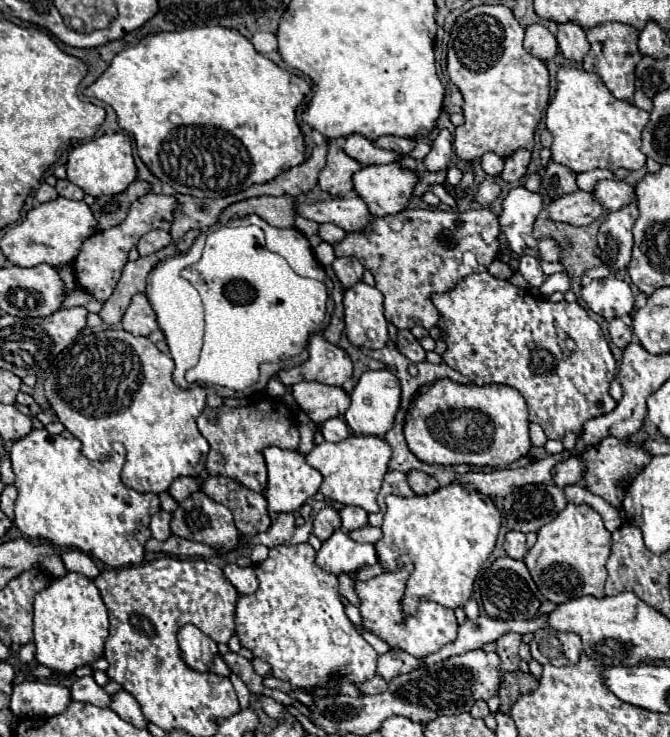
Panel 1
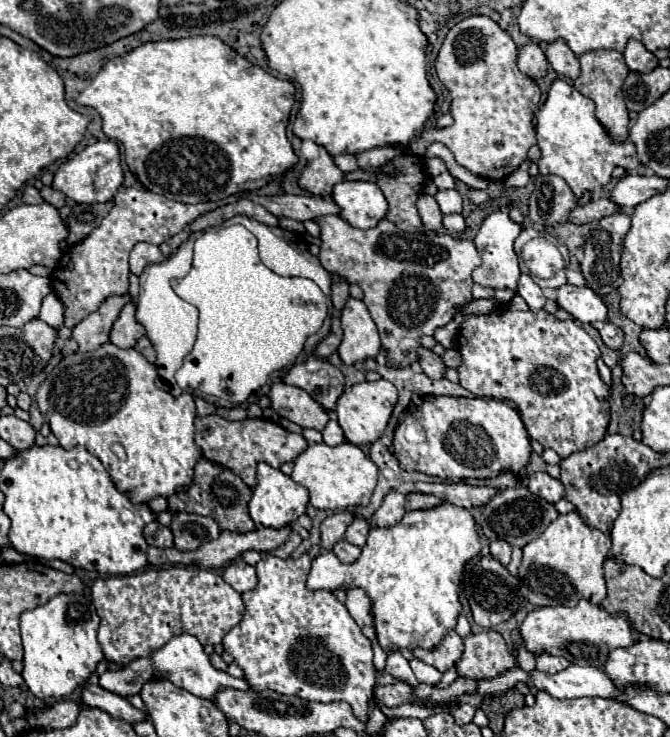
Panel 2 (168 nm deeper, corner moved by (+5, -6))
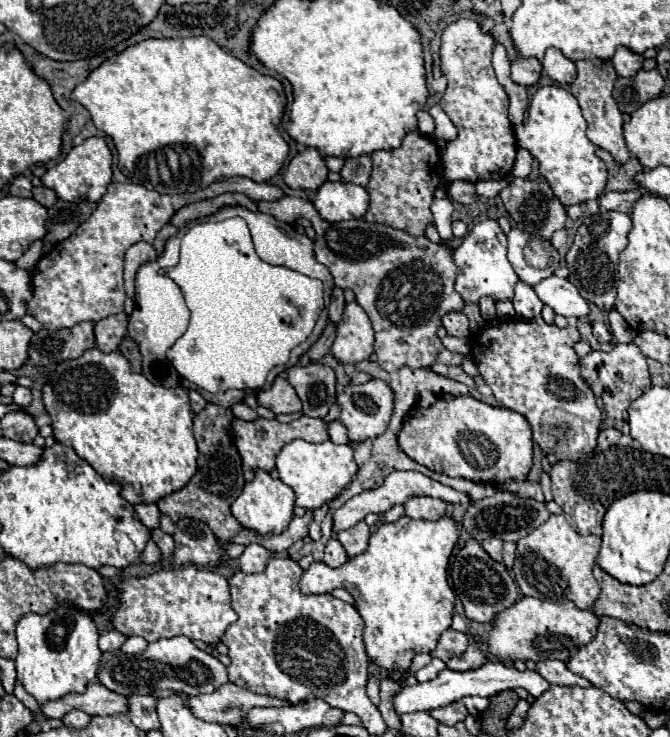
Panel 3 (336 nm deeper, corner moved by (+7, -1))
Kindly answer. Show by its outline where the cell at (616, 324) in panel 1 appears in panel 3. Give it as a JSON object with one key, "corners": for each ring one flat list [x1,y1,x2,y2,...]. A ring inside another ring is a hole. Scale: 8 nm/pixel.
{"corners":[[594,322,594,336,598,342,610,342,612,340,612,332,604,322]]}

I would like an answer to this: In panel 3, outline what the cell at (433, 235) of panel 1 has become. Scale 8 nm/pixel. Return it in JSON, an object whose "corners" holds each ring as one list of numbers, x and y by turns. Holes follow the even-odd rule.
{"corners":[[284,196,276,202,258,202,258,208,288,224,294,224,301,217,308,218,314,228,322,222,322,250,318,262,330,270,338,288,354,290,356,302,372,320,376,332,376,362,386,372,396,372,404,366,428,368,434,362,436,354,444,348,436,336,442,316,464,308,464,298,454,288,458,276,458,266,452,258,454,250,426,236,410,236,388,224,366,220,328,222,310,200,302,198]]}

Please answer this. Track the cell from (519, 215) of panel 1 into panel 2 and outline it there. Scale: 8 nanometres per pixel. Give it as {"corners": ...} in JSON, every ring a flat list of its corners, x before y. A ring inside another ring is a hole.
{"corners":[[494,211,484,219,482,227,478,229,474,237,476,251,482,257,482,265,472,271,474,283,482,287,490,287,490,289,516,289,516,283,520,279,520,267,518,267,518,257,512,245,514,245,514,239,520,235,520,231,522,231,522,225,512,223,508,213,504,211]]}

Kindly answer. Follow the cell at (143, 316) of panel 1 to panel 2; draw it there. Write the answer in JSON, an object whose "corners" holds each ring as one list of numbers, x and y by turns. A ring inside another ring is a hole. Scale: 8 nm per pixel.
{"corners":[[126,303,118,315,118,319,112,325,110,331,110,343,122,349,130,349,136,345,136,341,144,335,144,327,134,317,136,307,132,303]]}

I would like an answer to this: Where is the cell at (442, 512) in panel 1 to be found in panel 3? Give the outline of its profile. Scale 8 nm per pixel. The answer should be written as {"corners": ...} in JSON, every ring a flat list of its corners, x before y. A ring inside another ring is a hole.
{"corners":[[444,514,434,522,402,516,392,524,382,524,370,536,368,548,360,556,350,558,346,564,330,568,324,562,312,562,300,580,300,590,304,594,322,594,334,588,346,588,358,600,358,612,366,626,364,644,370,660,376,662,382,670,390,668,406,670,418,652,432,652,436,648,440,634,448,630,452,624,456,596,448,586,448,558,458,538,460,538,458,524,450,514],[364,568,372,568,372,574,362,574]]}

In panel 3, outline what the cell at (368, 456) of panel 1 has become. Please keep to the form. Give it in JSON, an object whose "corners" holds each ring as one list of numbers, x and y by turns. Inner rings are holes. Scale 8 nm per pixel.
{"corners":[[306,440,286,444,276,458,276,468,280,472,280,480,296,492,296,504,306,510,316,510,334,500,358,474,354,448,350,444,334,444,330,440,322,444]]}

